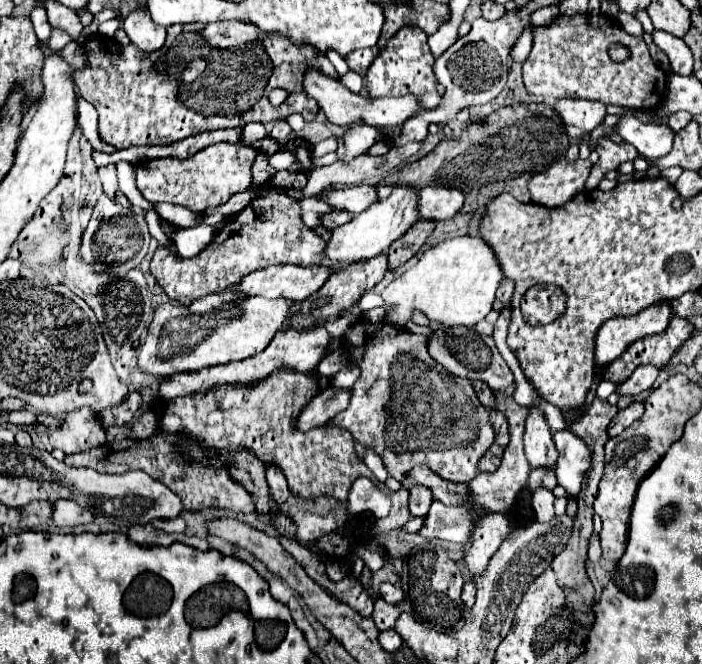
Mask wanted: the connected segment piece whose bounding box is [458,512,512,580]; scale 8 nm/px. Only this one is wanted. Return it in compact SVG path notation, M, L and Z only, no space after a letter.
M494 512L492 516L484 516L484 520L476 524L476 528L472 530L470 548L464 552L462 560L458 560L466 566L466 572L472 580L478 580L484 574L488 560L508 538L508 532L512 532L512 522L506 512Z

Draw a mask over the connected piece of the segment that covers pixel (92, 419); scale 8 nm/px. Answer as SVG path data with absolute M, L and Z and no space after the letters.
M78 408L68 412L64 422L54 432L50 432L52 448L62 450L64 454L84 452L102 446L104 442L104 426L98 418L98 412L92 412L92 408Z

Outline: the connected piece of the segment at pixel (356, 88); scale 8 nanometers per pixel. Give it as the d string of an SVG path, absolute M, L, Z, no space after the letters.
M344 74L344 76L338 76L338 80L348 86L352 92L360 92L362 88L362 78L358 74Z

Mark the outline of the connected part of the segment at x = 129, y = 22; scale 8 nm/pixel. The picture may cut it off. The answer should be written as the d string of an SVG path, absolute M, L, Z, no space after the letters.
M142 8L130 10L130 14L124 18L122 28L126 30L130 42L142 52L158 50L166 40L166 28L154 24L148 16L148 10Z

